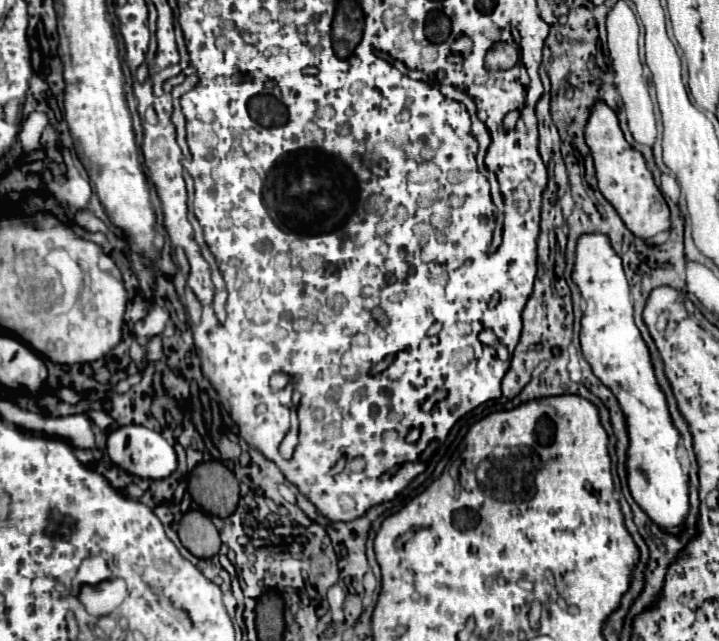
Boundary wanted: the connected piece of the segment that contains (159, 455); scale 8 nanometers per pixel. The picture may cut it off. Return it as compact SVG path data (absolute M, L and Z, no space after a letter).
M138 424L120 426L108 434L108 456L122 470L126 470L128 474L138 476L138 478L160 480L160 478L168 478L176 470L174 448L156 430L150 430L150 428L138 426Z

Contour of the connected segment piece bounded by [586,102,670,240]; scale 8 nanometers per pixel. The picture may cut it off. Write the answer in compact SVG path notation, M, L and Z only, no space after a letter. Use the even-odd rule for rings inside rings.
M598 102L592 108L592 114L586 124L586 144L594 158L598 188L604 194L604 198L616 208L626 228L632 230L634 236L644 240L656 236L658 232L668 232L670 230L668 204L662 192L658 190L652 172L646 168L644 156L626 142L616 112L604 102Z

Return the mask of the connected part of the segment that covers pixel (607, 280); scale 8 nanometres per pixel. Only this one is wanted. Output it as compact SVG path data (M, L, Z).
M584 234L578 240L572 278L586 300L580 332L582 354L600 382L614 392L626 414L630 436L628 486L632 498L660 530L678 536L684 530L684 520L690 510L688 476L682 472L676 456L680 432L670 418L666 396L658 386L648 346L634 324L628 280L622 270L622 260L612 250L608 236Z

